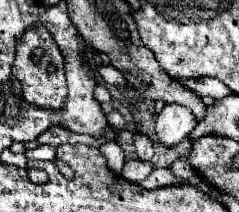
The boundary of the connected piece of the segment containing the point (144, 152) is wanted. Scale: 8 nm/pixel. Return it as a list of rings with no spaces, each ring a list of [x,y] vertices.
[[[135,133],[133,139],[135,139],[133,145],[137,149],[139,159],[141,161],[151,161],[151,157],[153,157],[153,143],[151,143],[151,139],[147,135],[143,135],[143,133]]]

